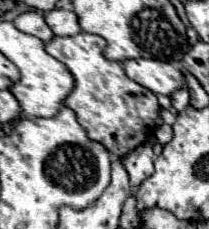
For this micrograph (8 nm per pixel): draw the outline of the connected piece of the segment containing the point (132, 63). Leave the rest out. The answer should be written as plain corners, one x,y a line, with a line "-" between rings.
137,58
137,60
123,60
121,66
131,80
145,86
153,94
169,96
183,88
183,74
169,62

